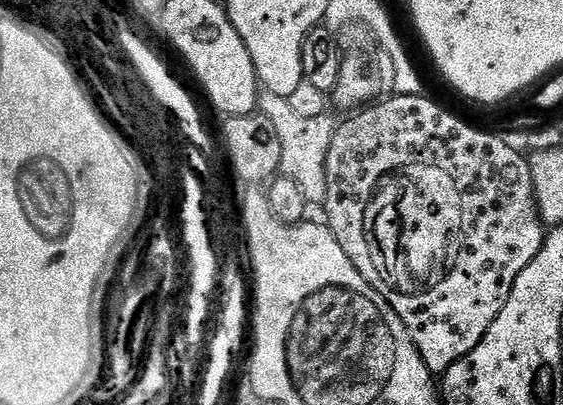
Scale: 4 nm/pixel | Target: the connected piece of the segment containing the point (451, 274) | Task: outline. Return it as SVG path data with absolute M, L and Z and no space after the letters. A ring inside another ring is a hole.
M425 94L420 96L390 95L390 100L384 98L354 111L350 120L338 123L333 130L331 146L325 159L327 174L327 194L323 211L327 226L335 234L339 246L343 246L343 254L351 258L355 270L367 278L367 282L399 314L403 326L407 326L407 334L411 334L411 342L419 350L427 370L434 374L444 374L459 358L471 354L479 342L483 342L483 334L491 330L491 322L499 318L499 310L507 306L507 298L511 298L511 290L515 290L515 278L527 270L527 258L543 246L547 235L546 225L537 209L535 186L531 178L531 166L526 153L511 150L507 146L504 135L496 136L493 132L484 132L465 120L460 120L453 112L448 112L441 104L428 100Z

